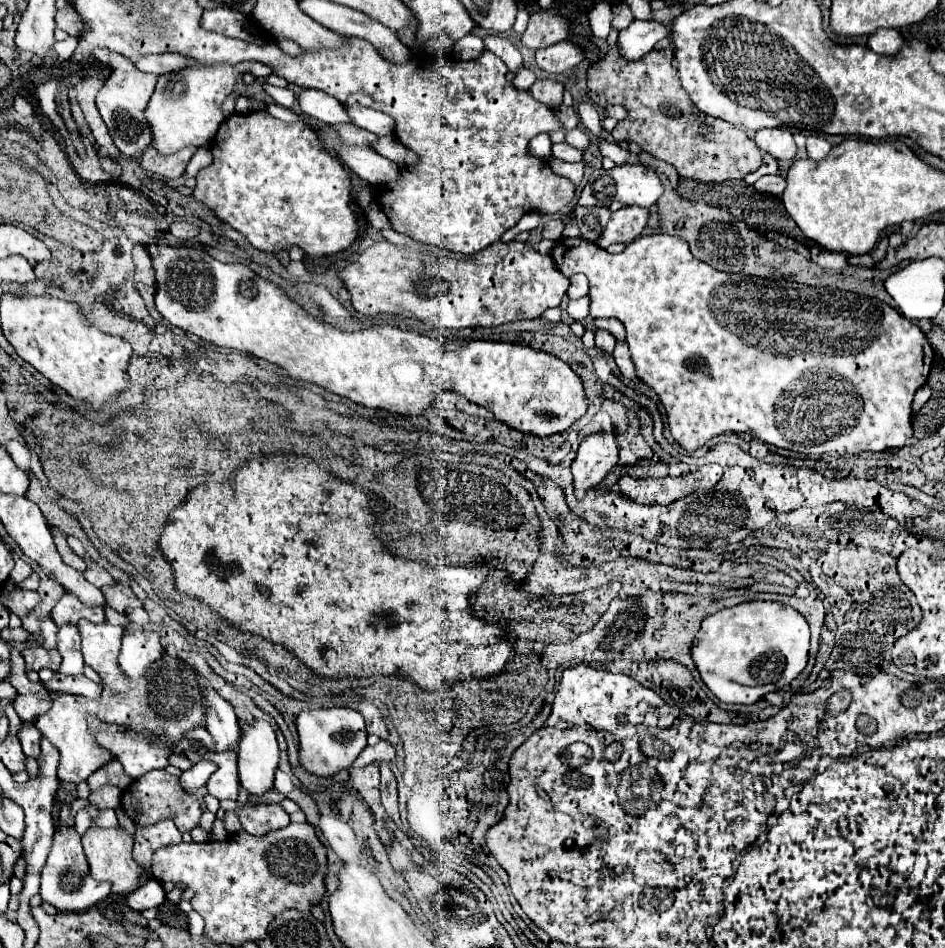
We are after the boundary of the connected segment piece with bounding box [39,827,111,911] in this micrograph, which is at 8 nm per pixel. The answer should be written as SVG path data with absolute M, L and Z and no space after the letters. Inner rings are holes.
M61 827L55 831L55 839L41 871L41 891L43 901L51 903L57 911L85 911L91 905L107 899L111 893L111 883L95 883L89 877L89 865L83 855L81 837L73 827Z

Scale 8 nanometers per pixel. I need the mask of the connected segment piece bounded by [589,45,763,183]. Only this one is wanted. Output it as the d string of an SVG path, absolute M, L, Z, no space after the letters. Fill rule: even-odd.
M615 45L605 59L589 67L591 101L601 107L623 105L629 111L629 117L619 121L611 133L615 143L637 143L653 157L671 163L681 177L703 183L743 179L747 173L757 171L763 155L753 139L743 129L737 129L717 117L709 117L693 107L693 101L685 95L685 89L677 79L671 53L671 49L649 51L649 55L637 63L629 63L621 59Z

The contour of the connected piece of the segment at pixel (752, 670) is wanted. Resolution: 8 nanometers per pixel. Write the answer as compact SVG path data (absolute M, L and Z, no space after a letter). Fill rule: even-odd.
M751 601L705 617L693 641L691 655L703 683L719 701L751 705L763 699L767 693L789 685L805 669L809 657L809 637L809 625L797 609L779 601Z

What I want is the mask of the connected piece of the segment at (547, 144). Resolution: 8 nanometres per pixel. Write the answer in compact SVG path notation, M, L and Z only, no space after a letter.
M539 133L531 143L529 143L529 155L537 157L537 159L551 159L551 141L547 133Z

